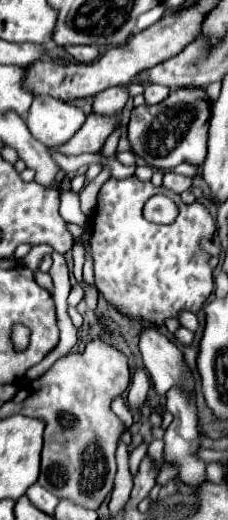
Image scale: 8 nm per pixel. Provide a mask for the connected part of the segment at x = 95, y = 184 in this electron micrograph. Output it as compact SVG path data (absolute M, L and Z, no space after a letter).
M104 167L104 169L98 173L98 177L92 179L92 181L82 189L82 193L80 193L80 205L82 205L82 211L84 211L86 215L90 215L90 213L96 209L98 191L100 191L100 187L102 187L110 177L112 177L112 175L110 175L110 169Z

